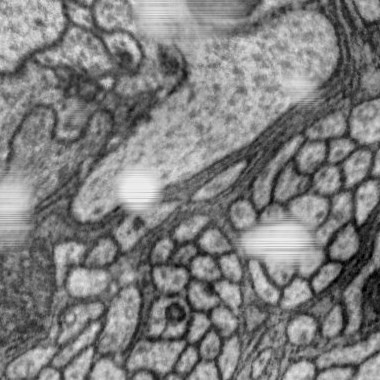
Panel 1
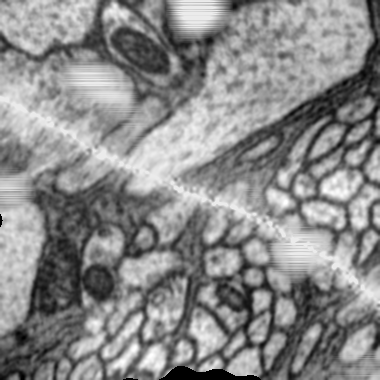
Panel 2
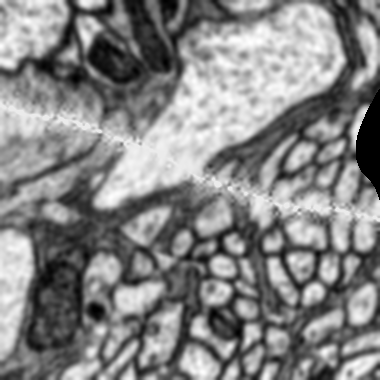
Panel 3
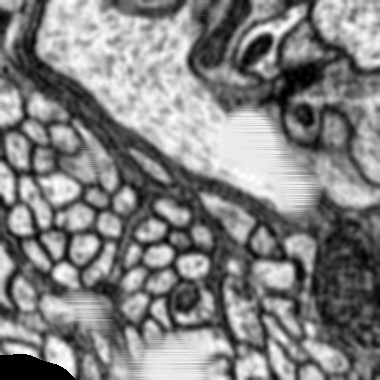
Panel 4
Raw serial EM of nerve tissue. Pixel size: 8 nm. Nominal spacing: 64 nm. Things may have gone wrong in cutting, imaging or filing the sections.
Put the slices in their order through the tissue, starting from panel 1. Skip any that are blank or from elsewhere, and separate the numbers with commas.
1, 4, 3, 2

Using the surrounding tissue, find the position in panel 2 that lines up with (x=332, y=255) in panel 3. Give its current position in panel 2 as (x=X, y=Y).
(x=342, y=231)

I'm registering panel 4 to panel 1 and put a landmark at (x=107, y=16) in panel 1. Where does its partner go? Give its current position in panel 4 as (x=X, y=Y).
(x=278, y=7)

